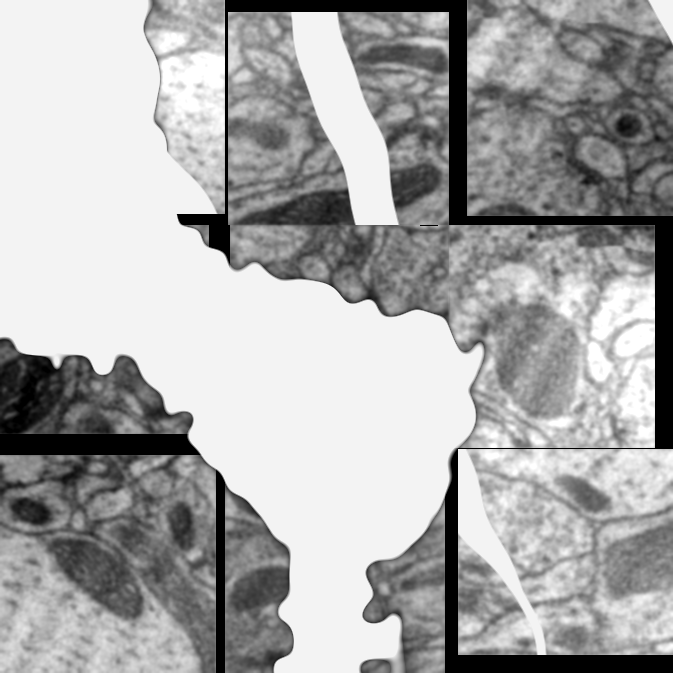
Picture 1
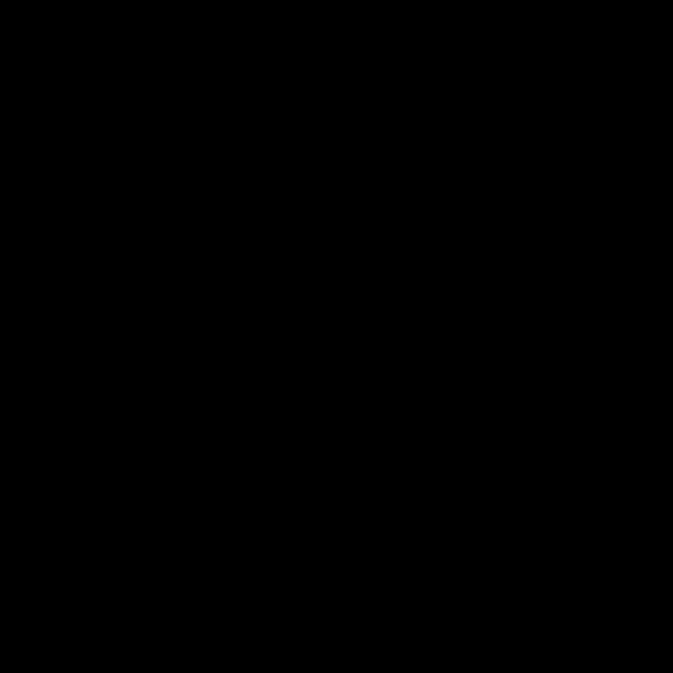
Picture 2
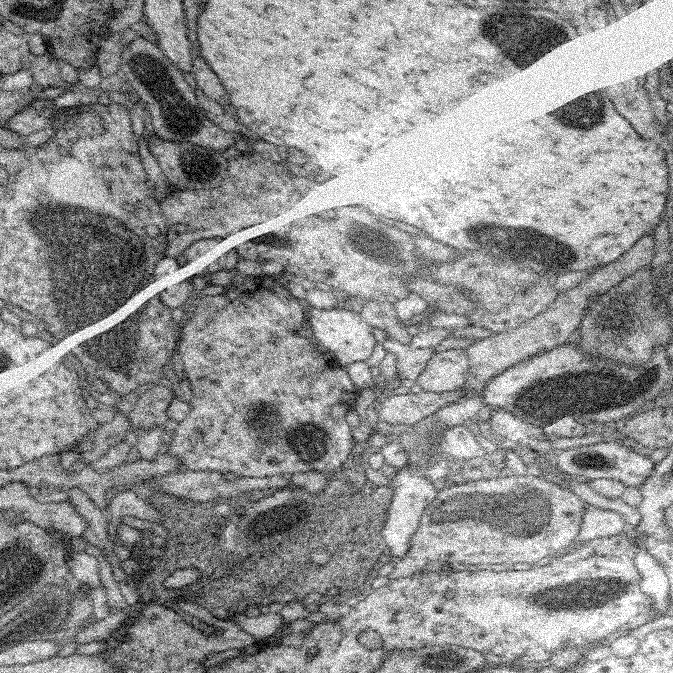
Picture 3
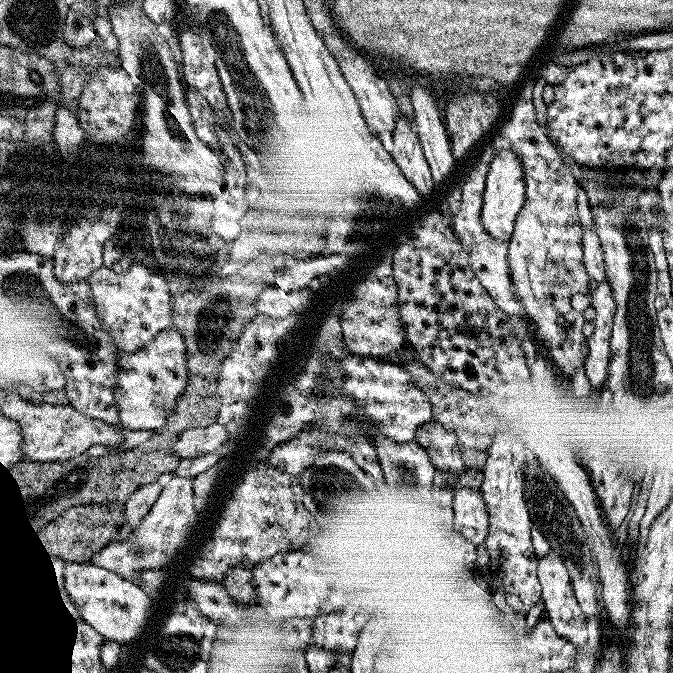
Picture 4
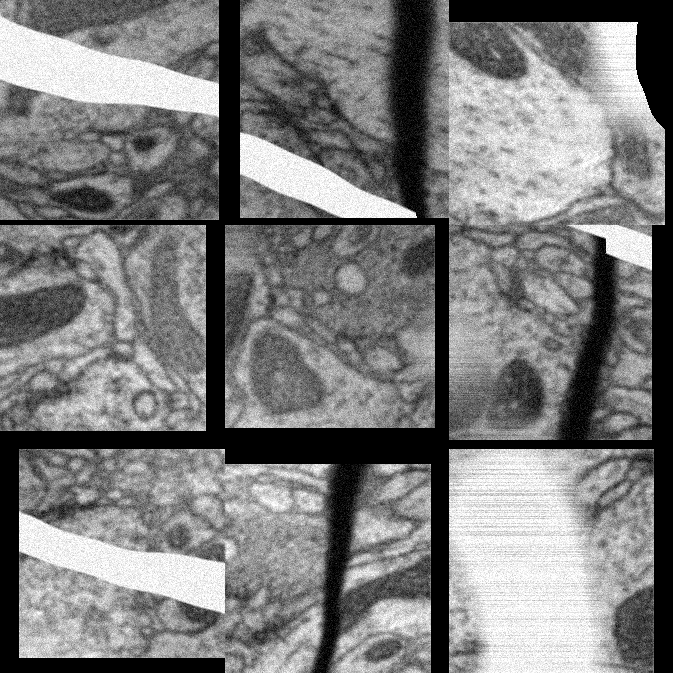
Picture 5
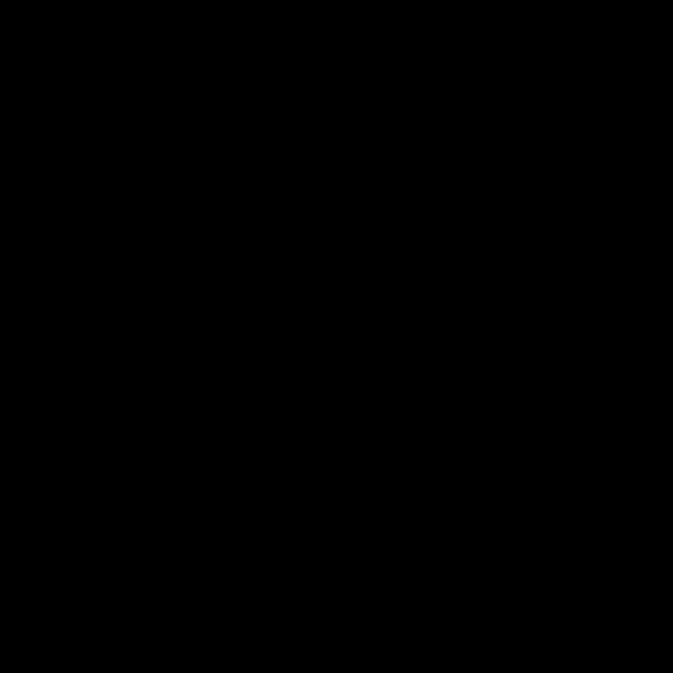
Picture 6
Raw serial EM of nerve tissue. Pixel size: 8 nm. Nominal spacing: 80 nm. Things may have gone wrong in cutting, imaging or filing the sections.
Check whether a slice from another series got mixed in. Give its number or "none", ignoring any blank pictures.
4

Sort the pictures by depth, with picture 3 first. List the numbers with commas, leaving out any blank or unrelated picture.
3, 1, 5

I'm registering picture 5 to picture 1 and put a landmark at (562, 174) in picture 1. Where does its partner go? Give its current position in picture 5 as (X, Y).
(495, 308)

